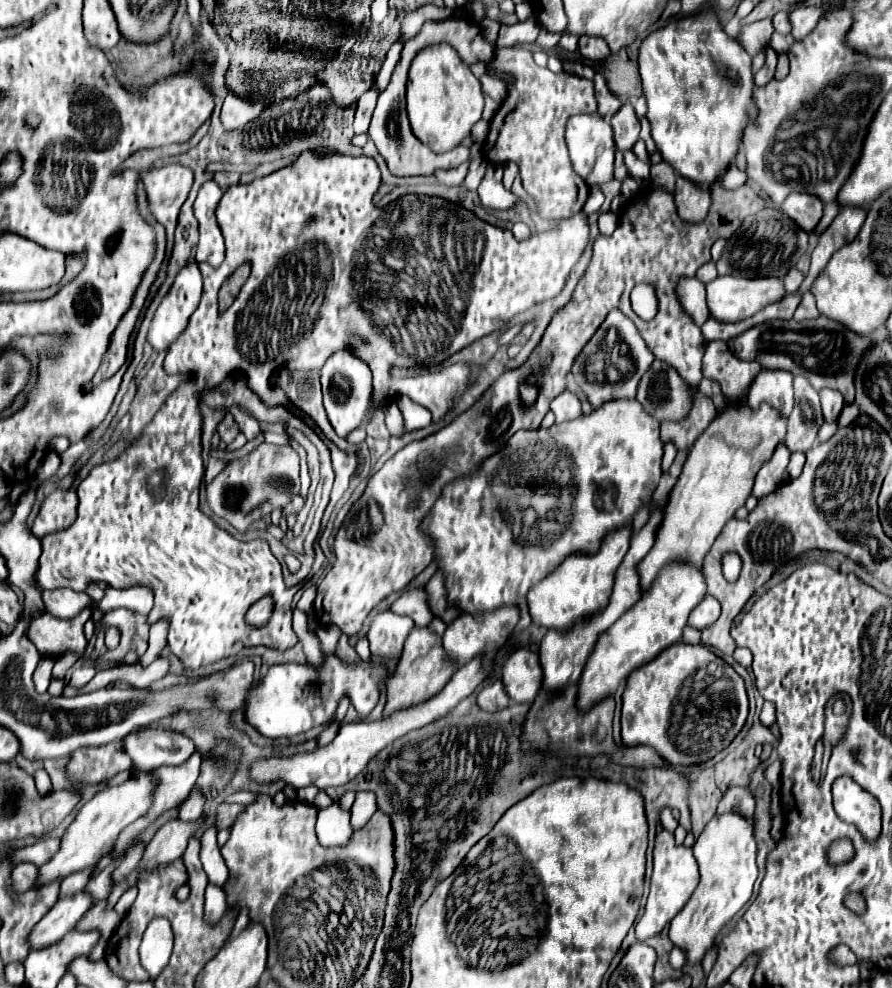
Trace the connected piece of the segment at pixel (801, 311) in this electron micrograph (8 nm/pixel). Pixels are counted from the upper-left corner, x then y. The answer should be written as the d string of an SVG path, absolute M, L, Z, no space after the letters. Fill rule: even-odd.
M807 291L807 293L803 295L803 299L801 299L801 303L799 303L793 319L795 319L795 321L803 321L803 319L817 319L817 317L819 317L819 311L817 311L817 307L815 307L815 301L813 301L811 293Z

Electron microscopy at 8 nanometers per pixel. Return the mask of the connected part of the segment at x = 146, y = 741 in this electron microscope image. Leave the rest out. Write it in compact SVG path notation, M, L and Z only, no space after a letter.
M141 729L125 737L125 751L137 769L157 769L161 765L181 765L197 745L171 729Z

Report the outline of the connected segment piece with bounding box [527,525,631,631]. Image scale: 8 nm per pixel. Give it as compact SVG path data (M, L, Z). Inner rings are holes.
M629 525L627 529L619 529L619 533L607 533L607 537L603 537L599 553L591 557L587 557L587 553L575 553L575 557L567 557L567 561L563 561L563 565L559 565L555 573L549 573L543 581L539 581L539 585L535 585L527 593L533 623L547 629L567 631L575 625L577 619L585 619L601 611L607 605L609 595L613 591L615 569L621 565L629 549L629 539L631 539Z

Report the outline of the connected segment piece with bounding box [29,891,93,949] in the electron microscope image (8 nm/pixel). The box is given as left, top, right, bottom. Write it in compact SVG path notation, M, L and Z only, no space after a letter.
M85 891L59 899L57 905L31 931L29 935L31 949L47 947L53 941L59 941L65 933L73 931L77 921L83 919L83 915L91 909L91 905L93 905L93 897Z

